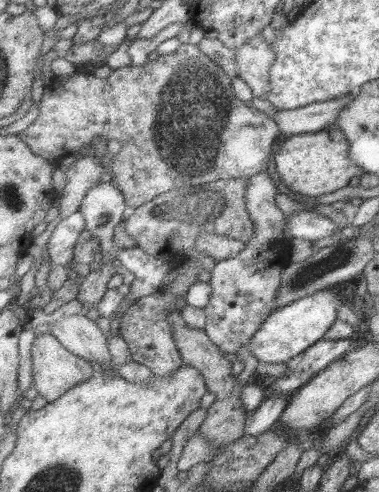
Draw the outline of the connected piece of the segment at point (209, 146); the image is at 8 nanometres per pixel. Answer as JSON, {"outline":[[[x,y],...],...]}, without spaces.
{"outline":[[[184,43],[180,45],[173,53],[169,55],[158,56],[154,61],[147,61],[143,66],[128,65],[123,66],[115,71],[105,79],[91,76],[90,71],[85,71],[84,66],[77,67],[77,72],[70,77],[53,76],[53,81],[49,85],[45,85],[42,91],[42,101],[39,103],[40,114],[33,124],[29,125],[25,130],[21,131],[18,136],[37,154],[39,157],[57,161],[57,156],[63,156],[67,152],[79,151],[79,148],[87,148],[95,144],[97,134],[109,138],[109,140],[119,140],[123,142],[123,152],[117,154],[113,158],[113,179],[115,185],[119,186],[126,198],[126,204],[130,210],[139,209],[146,202],[155,200],[160,194],[177,190],[179,188],[191,187],[193,185],[207,184],[221,179],[229,178],[247,178],[250,179],[255,175],[267,170],[269,160],[275,158],[273,155],[273,144],[277,136],[282,134],[278,123],[267,116],[265,112],[259,112],[255,108],[251,108],[247,103],[237,98],[234,87],[232,86],[231,76],[226,74],[226,71],[215,62],[213,58],[205,54],[198,44]]]}

